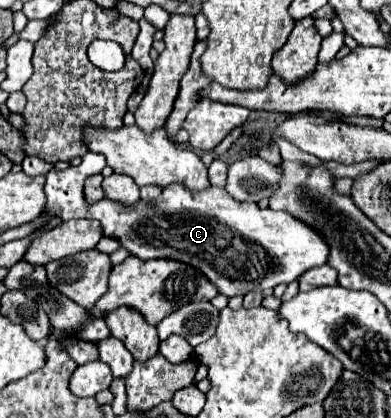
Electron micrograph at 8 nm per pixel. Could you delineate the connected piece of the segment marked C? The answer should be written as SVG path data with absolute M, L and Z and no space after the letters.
M86 153L82 157L82 163L69 166L68 169L50 169L46 173L44 193L46 193L46 205L44 205L44 223L46 227L50 219L60 217L62 221L68 219L96 219L100 221L102 235L112 237L120 241L120 247L124 247L132 257L138 257L142 261L148 259L174 259L186 265L192 265L194 269L200 269L208 281L218 289L218 293L232 297L232 295L244 295L252 289L270 289L280 283L292 283L300 277L300 273L324 265L328 259L328 247L326 241L308 225L302 221L296 221L296 217L284 213L284 211L272 211L272 209L260 209L256 203L240 203L232 199L224 189L220 187L206 187L202 191L190 191L182 183L172 183L162 189L160 197L144 203L136 201L136 205L122 205L112 199L100 199L94 205L88 205L84 199L84 181L90 175L101 173L107 166L106 158L98 153Z

